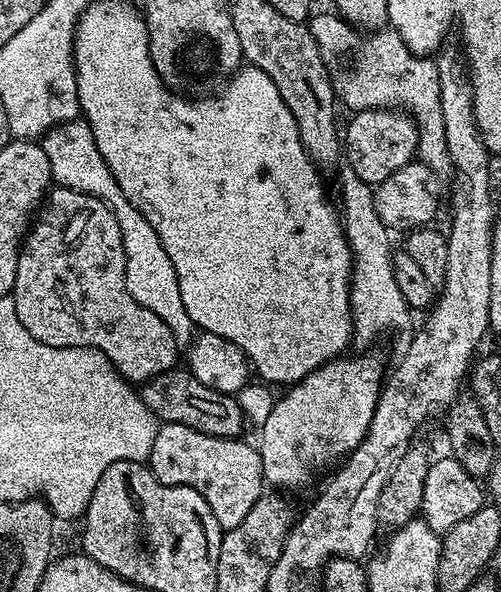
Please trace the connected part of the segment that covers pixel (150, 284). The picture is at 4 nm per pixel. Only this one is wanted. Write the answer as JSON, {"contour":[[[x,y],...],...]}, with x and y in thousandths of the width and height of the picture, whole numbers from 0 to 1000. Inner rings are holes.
{"contour":[[[154,199],[100,218],[84,231],[84,248],[100,277],[106,313],[166,321],[174,331],[198,331],[222,350],[251,429],[251,490],[259,490],[267,510],[315,530],[315,537],[339,551],[353,583],[381,581],[387,549],[379,530],[371,530],[371,517],[363,517],[363,497],[355,490],[355,470],[339,443],[339,429],[331,429],[307,382],[299,382],[279,356],[250,331],[242,331],[228,294],[220,294],[220,280],[212,280],[212,267],[196,257],[196,240],[188,240],[176,204]]]}

